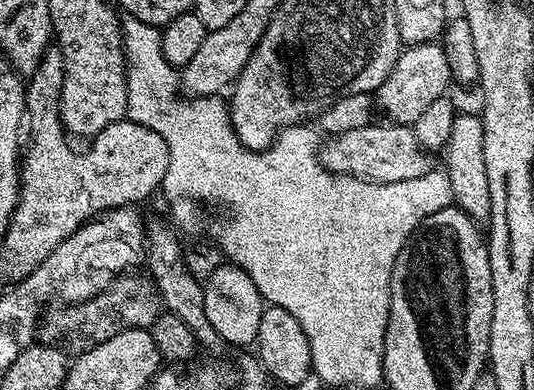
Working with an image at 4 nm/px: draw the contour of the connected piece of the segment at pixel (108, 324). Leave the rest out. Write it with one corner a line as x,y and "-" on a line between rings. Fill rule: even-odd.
123,274
117,277
113,284
103,288
98,295
85,300
82,304
67,303
65,306
55,307
58,309
50,317
47,315
41,321
41,343
64,346
67,353
77,354
92,350
92,346
100,346
100,342
108,342
108,338
112,338
125,328
149,330
152,322
156,322
158,313
163,311
164,305
153,280
145,275
142,275
143,277
130,275
134,274

